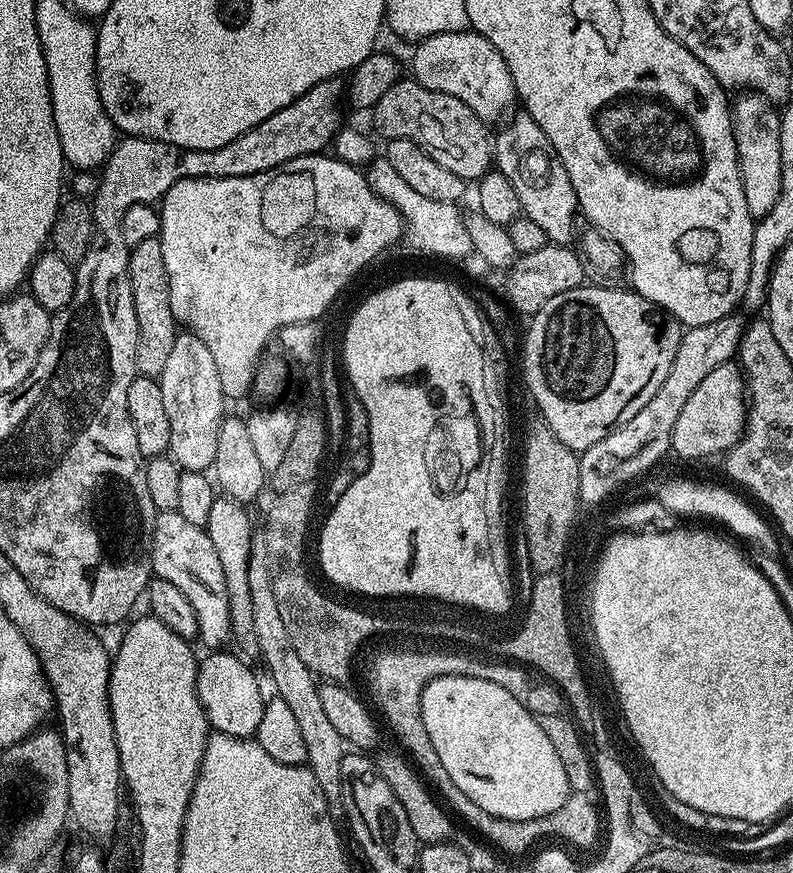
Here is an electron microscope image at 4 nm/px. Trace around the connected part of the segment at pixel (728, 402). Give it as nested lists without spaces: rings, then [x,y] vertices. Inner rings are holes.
[[[729,362],[718,366],[718,370],[706,374],[698,390],[694,390],[686,401],[686,407],[674,425],[672,452],[684,460],[700,460],[703,456],[719,457],[739,442],[744,435],[744,422],[747,419],[746,381],[739,363]]]

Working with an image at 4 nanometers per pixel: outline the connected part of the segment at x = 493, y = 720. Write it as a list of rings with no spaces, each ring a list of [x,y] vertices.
[[[467,674],[435,676],[422,690],[422,702],[420,703],[422,726],[426,726],[426,734],[430,734],[430,742],[438,754],[438,762],[442,762],[442,770],[446,770],[446,774],[450,774],[450,782],[454,786],[458,786],[458,790],[462,790],[462,794],[466,794],[466,798],[470,798],[470,802],[474,802],[474,806],[482,806],[482,810],[486,810],[486,814],[494,814],[503,820],[533,820],[549,816],[557,812],[568,801],[570,795],[570,789],[568,789],[569,765],[564,757],[558,754],[558,750],[554,750],[554,742],[546,734],[546,730],[542,730],[542,726],[538,726],[536,716],[530,709],[528,704],[518,702],[518,698],[514,698],[514,694],[510,694],[510,690],[502,690],[502,686],[498,686],[498,682],[490,682],[486,678],[474,678]]]

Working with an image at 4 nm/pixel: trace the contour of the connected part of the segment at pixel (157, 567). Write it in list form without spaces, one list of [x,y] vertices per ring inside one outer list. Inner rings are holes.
[[[178,511],[159,513],[152,531],[152,571],[155,579],[174,582],[186,602],[194,606],[200,627],[199,639],[204,639],[209,649],[226,645],[228,635],[231,637],[234,632],[232,603],[226,590],[226,574],[222,574],[218,554],[203,527],[191,525]]]

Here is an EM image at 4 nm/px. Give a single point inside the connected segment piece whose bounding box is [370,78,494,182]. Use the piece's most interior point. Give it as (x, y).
(451, 133)

